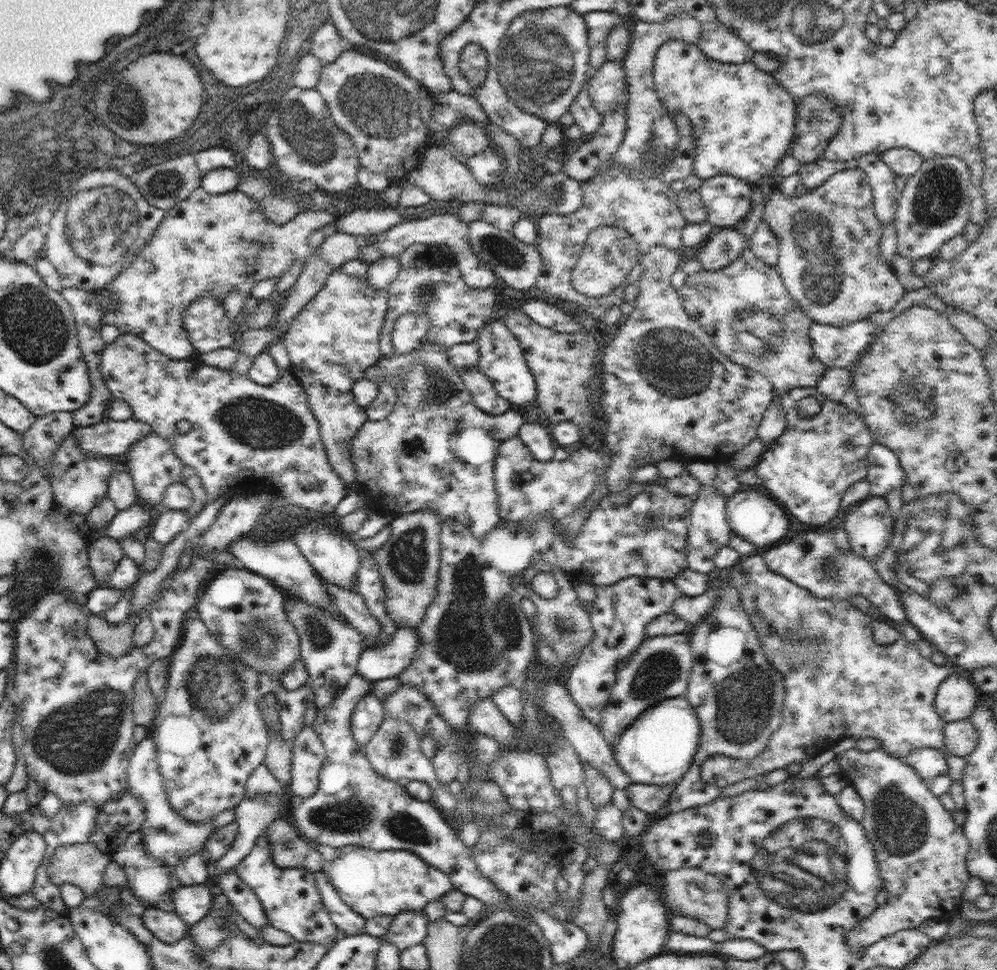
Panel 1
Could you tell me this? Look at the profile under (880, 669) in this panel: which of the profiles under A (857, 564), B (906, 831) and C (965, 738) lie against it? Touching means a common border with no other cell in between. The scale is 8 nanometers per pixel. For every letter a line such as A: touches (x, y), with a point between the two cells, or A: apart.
A: touches (797, 584)
B: touches (891, 754)
C: touches (945, 744)

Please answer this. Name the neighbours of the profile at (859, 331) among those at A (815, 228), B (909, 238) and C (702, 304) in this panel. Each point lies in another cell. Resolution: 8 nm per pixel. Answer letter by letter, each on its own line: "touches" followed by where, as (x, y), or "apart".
A: touches (839, 325)
B: apart
C: touches (812, 347)

